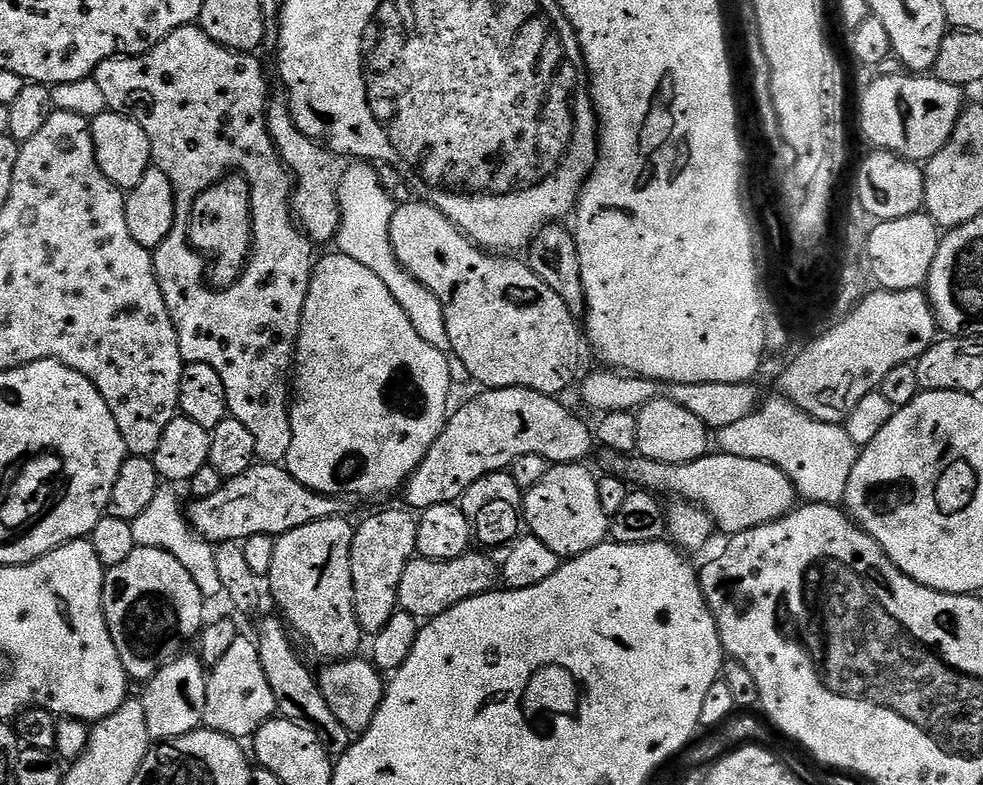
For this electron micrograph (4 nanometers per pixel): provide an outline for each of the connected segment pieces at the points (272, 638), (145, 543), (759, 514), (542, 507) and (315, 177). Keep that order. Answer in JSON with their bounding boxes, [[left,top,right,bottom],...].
[[256,614,352,758],[132,485,224,598],[603,450,797,537],[522,464,610,558],[268,103,342,242]]

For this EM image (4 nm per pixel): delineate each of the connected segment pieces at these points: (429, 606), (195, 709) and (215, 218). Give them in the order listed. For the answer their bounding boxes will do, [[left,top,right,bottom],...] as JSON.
[[398,550,498,622],[142,654,208,741],[189,174,252,289]]

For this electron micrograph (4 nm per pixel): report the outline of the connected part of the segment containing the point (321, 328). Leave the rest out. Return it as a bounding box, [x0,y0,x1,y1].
[286,250,454,496]

